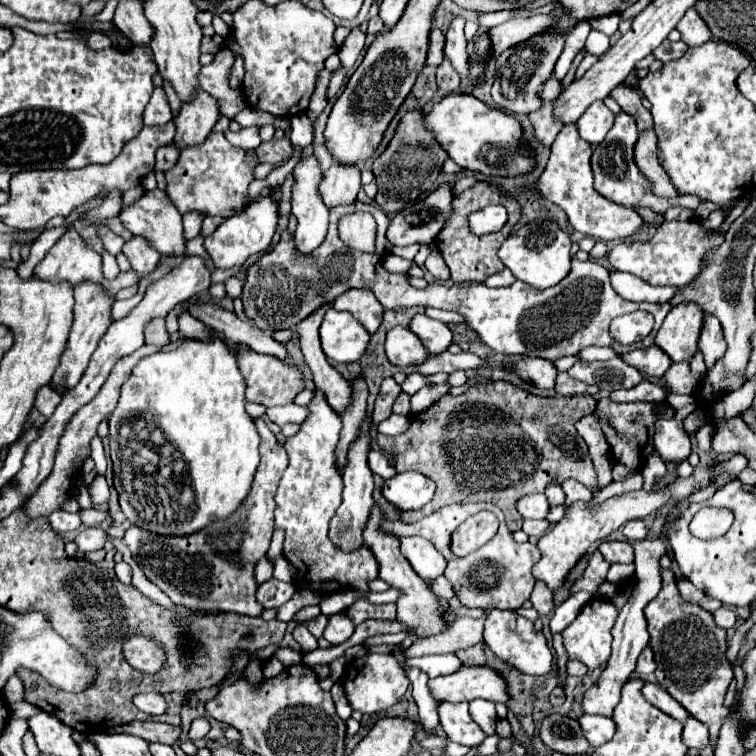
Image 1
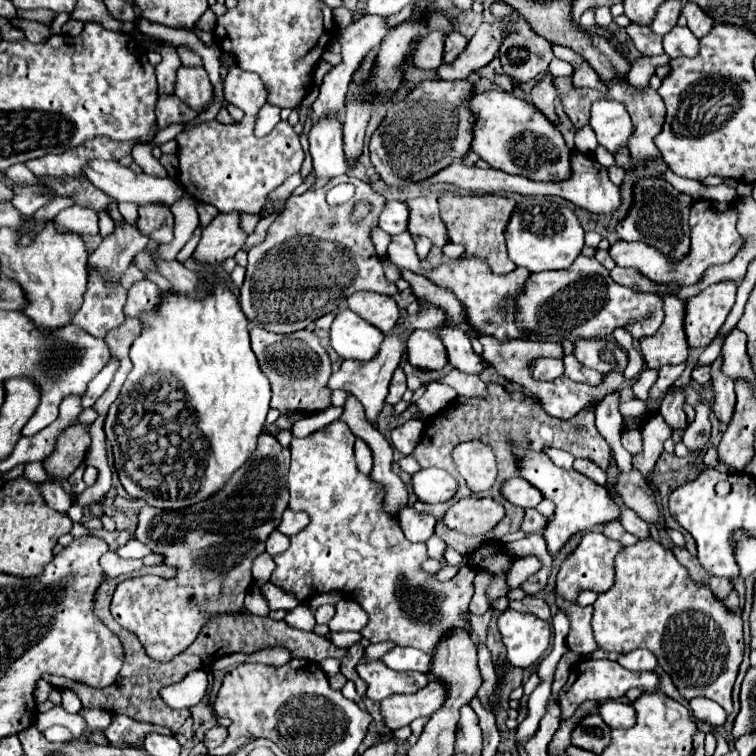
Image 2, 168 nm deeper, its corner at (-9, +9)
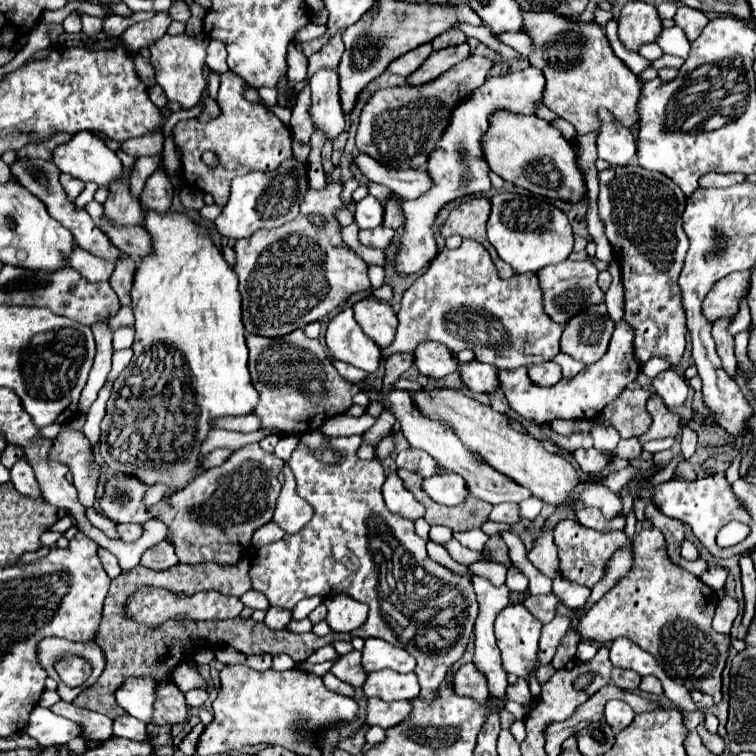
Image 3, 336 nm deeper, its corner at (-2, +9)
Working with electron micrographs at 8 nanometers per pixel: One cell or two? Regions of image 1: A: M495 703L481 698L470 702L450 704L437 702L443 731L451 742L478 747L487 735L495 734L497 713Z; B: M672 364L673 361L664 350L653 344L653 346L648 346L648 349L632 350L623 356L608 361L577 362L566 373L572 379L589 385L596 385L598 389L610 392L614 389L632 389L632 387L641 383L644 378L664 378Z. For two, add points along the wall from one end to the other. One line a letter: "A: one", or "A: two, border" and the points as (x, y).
A: two, border (468, 702), (468, 711), (472, 720), (487, 734)
B: two, border (622, 356), (621, 358), (627, 364), (634, 367), (644, 377)

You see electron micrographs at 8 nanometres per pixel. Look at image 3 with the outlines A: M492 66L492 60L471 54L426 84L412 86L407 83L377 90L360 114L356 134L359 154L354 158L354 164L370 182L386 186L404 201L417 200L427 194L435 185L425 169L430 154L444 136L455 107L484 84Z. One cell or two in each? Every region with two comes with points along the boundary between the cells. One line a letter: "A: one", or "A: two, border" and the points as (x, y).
A: two, border (359, 153), (365, 153), (386, 166), (400, 170), (405, 168), (424, 168)

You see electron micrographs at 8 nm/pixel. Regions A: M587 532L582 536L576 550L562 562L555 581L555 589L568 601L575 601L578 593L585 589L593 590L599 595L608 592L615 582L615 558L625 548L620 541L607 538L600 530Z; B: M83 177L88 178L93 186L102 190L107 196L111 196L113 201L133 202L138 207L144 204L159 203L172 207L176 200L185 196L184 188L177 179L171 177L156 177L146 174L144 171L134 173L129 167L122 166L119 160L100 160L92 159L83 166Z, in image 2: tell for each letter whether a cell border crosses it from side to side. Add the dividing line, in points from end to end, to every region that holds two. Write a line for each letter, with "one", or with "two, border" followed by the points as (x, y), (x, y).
A: one
B: one

